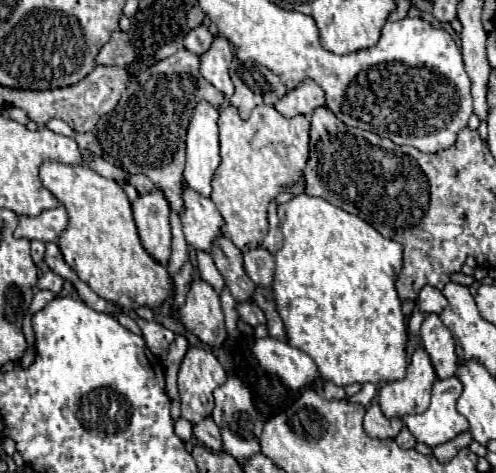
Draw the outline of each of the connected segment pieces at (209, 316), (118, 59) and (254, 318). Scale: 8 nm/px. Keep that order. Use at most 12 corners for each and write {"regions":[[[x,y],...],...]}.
{"regions":[[[193,278],[179,320],[203,344],[227,338],[219,294]],[[113,32],[97,66],[127,66],[135,58],[129,36]],[[239,302],[237,314],[249,326],[265,324],[265,314],[253,302]]]}

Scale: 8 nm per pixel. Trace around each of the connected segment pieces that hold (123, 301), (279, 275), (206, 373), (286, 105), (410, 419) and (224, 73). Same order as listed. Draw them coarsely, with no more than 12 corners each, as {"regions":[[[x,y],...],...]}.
{"regions":[[[47,160],[65,206],[65,262],[135,310],[171,296],[141,246],[125,190],[85,164]],[[281,206],[287,342],[337,384],[405,376],[401,244]],[[189,346],[179,368],[181,414],[213,410],[225,370],[213,352]],[[303,80],[275,110],[283,116],[305,114],[325,104],[325,92]],[[461,382],[433,384],[431,406],[403,422],[431,448],[469,428],[457,412]],[[217,36],[199,56],[201,76],[225,98],[233,94],[233,48]]]}

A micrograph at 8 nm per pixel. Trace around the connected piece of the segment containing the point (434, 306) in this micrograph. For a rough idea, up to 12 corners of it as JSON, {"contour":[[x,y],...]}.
{"contour":[[423,286],[417,308],[423,314],[441,314],[447,300],[441,290]]}

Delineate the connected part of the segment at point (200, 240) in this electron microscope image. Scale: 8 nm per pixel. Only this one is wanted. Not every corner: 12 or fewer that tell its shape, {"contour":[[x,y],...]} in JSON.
{"contour":[[183,184],[181,224],[195,250],[209,250],[223,218],[211,198]]}

